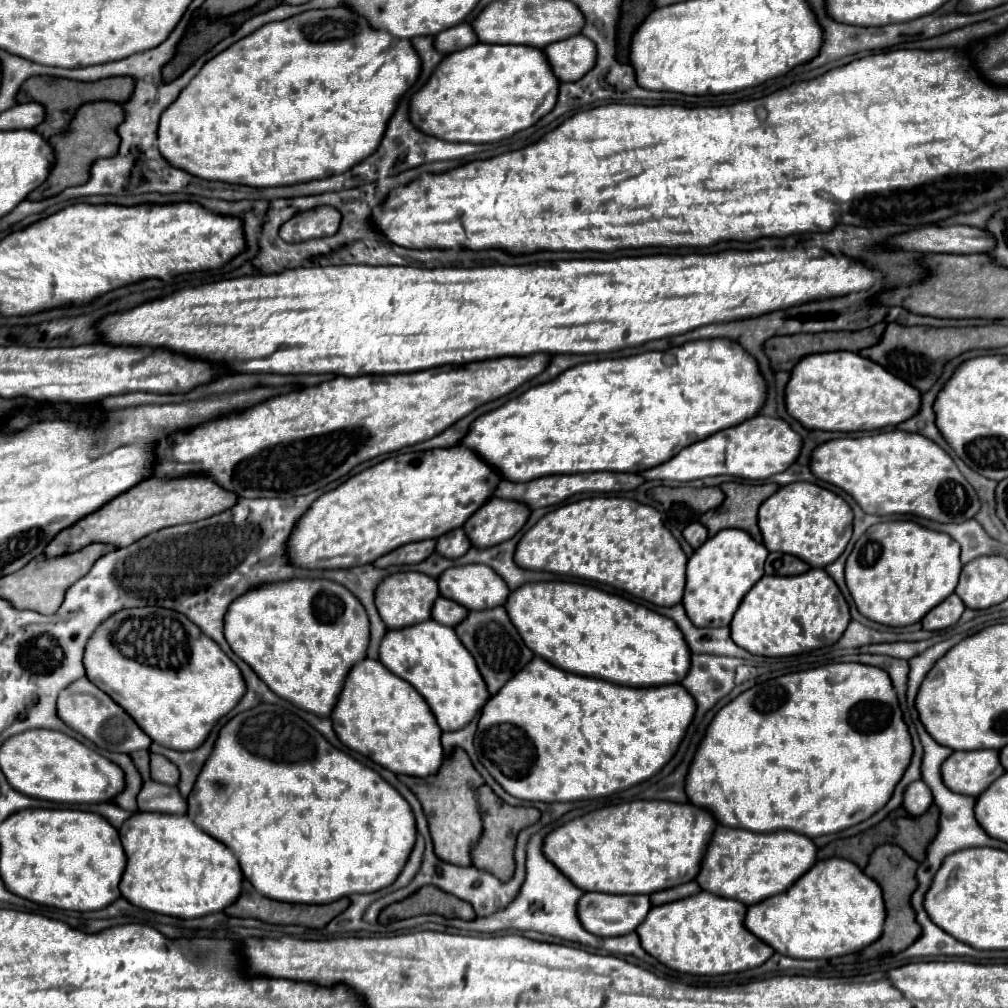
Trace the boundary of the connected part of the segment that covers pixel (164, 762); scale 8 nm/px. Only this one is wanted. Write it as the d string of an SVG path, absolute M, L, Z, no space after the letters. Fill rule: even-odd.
M151 754L151 780L163 782L167 786L177 786L179 770L167 758L163 758L159 754Z

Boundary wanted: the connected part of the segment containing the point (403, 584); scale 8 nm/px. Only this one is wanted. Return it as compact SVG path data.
M397 572L387 576L387 582L379 586L379 594L375 594L375 604L387 628L399 630L431 620L431 610L437 598L439 598L439 584L435 578L421 572Z

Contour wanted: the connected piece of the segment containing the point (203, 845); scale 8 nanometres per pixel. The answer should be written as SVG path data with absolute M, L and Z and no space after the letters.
M137 812L127 820L121 830L121 842L127 854L127 868L121 878L119 890L123 898L127 898L131 904L167 914L167 916L177 916L177 918L201 918L209 914L223 912L229 908L239 892L241 892L241 868L235 858L235 854L211 838L207 832L203 832L199 826L195 826L187 816L177 816L177 814L155 814L155 812Z

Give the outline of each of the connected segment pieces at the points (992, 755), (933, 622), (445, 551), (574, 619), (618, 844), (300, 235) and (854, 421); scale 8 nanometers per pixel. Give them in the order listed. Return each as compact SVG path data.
M997 750L953 752L941 766L941 776L949 790L975 798L1003 774L1005 768L999 762Z
M951 594L945 598L939 606L935 606L925 618L923 618L923 628L925 630L943 630L953 626L965 610L965 604L957 594Z
M457 528L457 530L451 530L451 532L447 532L447 534L443 534L443 536L437 538L435 552L439 556L443 556L443 558L455 560L455 558L463 556L469 548L471 548L471 544L469 544L463 528Z
M573 582L525 584L519 590L511 592L511 602L507 602L505 608L527 648L531 648L537 656L545 658L553 666L567 672L593 676L631 688L649 688L663 684L679 684L687 676L687 670L691 666L687 642L683 642L683 634L679 634L679 628L675 626L675 622L671 622L671 618L661 616L621 596L607 594L585 584Z
M633 800L563 824L545 838L543 852L547 860L585 892L653 894L697 878L715 828L715 816L695 804Z
M319 206L305 212L299 212L287 220L279 234L285 242L303 242L309 238L331 236L339 230L342 216L333 206Z
M823 352L801 358L785 386L785 406L789 416L805 428L829 432L859 432L897 426L917 412L919 398L921 394L913 386L855 352Z

